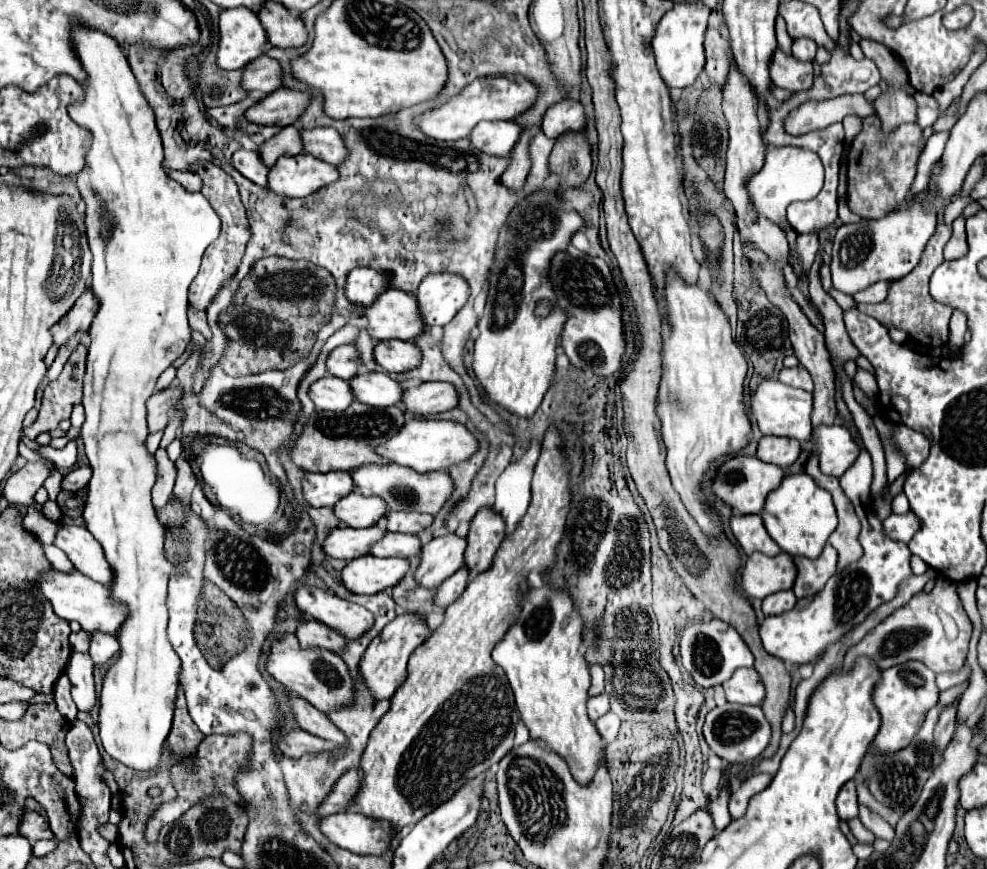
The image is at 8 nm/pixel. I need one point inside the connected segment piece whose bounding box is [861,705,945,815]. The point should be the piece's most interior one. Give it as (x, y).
(896, 780)

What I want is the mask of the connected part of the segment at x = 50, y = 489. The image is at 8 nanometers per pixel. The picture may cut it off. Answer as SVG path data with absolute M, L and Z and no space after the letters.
M55 471L47 481L45 481L45 489L47 489L47 493L49 493L49 501L55 501L57 499L57 495L59 495L59 491L61 491L61 479L63 479L63 475L59 473L59 471Z

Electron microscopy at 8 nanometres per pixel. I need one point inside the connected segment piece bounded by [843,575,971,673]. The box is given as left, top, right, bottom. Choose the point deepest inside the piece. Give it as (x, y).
(933, 628)

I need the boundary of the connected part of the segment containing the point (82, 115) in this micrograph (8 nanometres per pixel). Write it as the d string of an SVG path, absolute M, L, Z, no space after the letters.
M73 27L73 47L75 47L75 53L83 65L83 69L87 71L87 81L83 83L85 87L85 101L83 103L73 103L69 107L69 115L71 119L85 127L89 133L91 133L91 147L87 151L87 157L85 157L85 167L83 171L77 175L77 187L79 187L79 193L81 197L85 199L87 203L87 237L89 237L89 247L91 247L91 253L93 253L93 293L97 295L101 307L91 323L91 329L89 329L89 337L91 337L91 345L89 345L89 357L87 357L87 371L85 371L85 393L83 393L83 407L85 407L85 423L81 427L81 439L85 443L85 453L87 453L87 459L91 463L91 469L93 469L93 477L89 481L89 497L87 497L87 503L85 503L85 509L83 509L83 517L85 517L85 523L87 523L87 529L91 531L93 537L97 537L97 541L101 543L103 551L105 551L105 557L107 561L111 563L113 571L115 571L115 581L113 585L109 587L111 589L111 595L117 599L117 601L123 601L127 607L129 607L129 617L127 621L123 623L121 631L119 631L119 645L121 645L121 651L119 651L119 657L113 661L113 665L109 667L107 675L105 675L105 681L103 681L103 689L101 689L101 709L99 709L99 729L101 729L101 741L103 741L103 749L107 751L107 755L111 755L113 759L121 761L123 765L127 765L129 769L133 771L141 771L141 773L153 773L157 767L159 767L159 759L161 759L161 753L163 753L163 743L171 731L171 721L173 721L173 709L175 709L175 693L177 693L177 687L179 687L179 657L175 655L175 651L169 647L169 641L167 641L167 581L169 581L169 573L173 569L173 565L165 559L165 553L163 553L163 541L165 541L165 527L157 521L157 515L155 515L155 509L153 509L153 503L151 503L151 487L155 485L155 469L157 469L157 461L155 457L147 451L145 447L145 439L149 435L149 429L147 429L147 409L145 409L145 401L153 395L155 391L155 383L159 379L159 375L169 367L173 365L175 359L179 359L187 345L191 343L191 327L187 323L187 289L191 285L191 281L195 279L197 271L199 271L199 263L201 263L201 257L205 253L205 249L217 239L219 235L219 217L217 213L213 211L211 203L201 195L201 193L191 193L187 189L183 189L177 181L173 181L161 161L163 161L163 145L161 145L161 139L157 135L157 127L155 127L155 115L153 111L149 111L149 105L145 101L145 97L141 95L141 89L137 85L137 79L127 63L127 57L123 53L123 49L117 45L115 39L111 39L109 35L105 33L99 33L99 31L93 31L93 29L85 29L85 27Z

